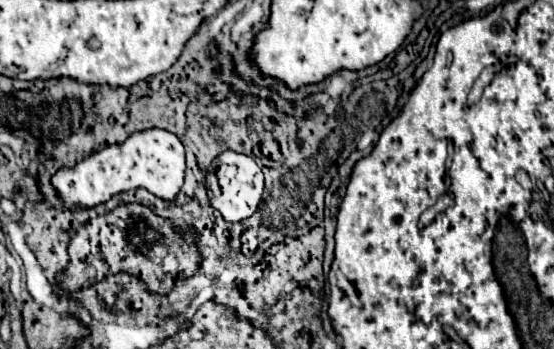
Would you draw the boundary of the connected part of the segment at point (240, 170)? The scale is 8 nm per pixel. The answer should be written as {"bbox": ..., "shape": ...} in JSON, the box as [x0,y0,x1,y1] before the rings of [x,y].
{"bbox":[209,151,263,223],"shape":[[[225,151],[219,157],[219,179],[221,179],[219,195],[217,195],[217,199],[209,199],[211,207],[215,211],[219,211],[223,215],[223,219],[229,223],[251,217],[257,211],[257,205],[259,205],[261,193],[263,193],[263,175],[261,175],[261,169],[257,167],[257,163],[247,155],[237,155],[233,151]]]}

